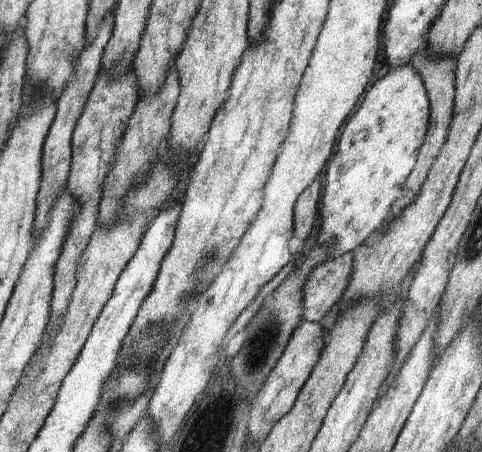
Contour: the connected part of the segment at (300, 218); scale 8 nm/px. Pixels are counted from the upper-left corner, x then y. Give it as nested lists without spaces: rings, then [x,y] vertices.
[[[317,178],[297,196],[293,206],[293,237],[305,240],[315,224],[322,179]]]

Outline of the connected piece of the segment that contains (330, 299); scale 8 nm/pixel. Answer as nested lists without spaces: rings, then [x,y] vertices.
[[[351,253],[326,259],[315,266],[301,288],[301,320],[320,323],[331,315],[333,306],[341,298],[351,274]]]

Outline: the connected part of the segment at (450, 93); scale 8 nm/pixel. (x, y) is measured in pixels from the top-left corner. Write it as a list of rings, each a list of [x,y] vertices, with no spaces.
[[[424,48],[417,50],[411,56],[411,60],[409,60],[409,65],[418,72],[421,84],[425,87],[425,94],[427,95],[427,100],[429,100],[429,118],[427,118],[427,130],[425,130],[423,144],[419,146],[415,166],[413,166],[413,170],[409,172],[407,180],[405,180],[402,192],[403,196],[391,204],[389,214],[383,220],[384,222],[393,220],[405,206],[409,206],[413,202],[413,198],[419,194],[419,188],[421,188],[421,184],[423,184],[423,180],[427,176],[429,166],[433,164],[435,156],[439,154],[439,150],[441,150],[441,146],[445,142],[445,136],[447,136],[447,130],[449,128],[449,120],[451,120],[451,108],[453,108],[455,64],[456,60],[449,58],[449,56],[427,58],[427,52],[425,52]]]

